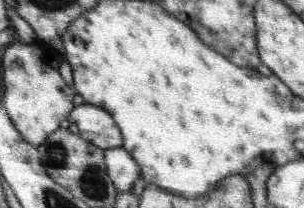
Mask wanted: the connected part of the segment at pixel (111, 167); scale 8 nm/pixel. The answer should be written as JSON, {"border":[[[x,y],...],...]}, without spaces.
{"border":[[[123,147],[106,149],[108,175],[115,182],[115,187],[120,191],[131,191],[134,181],[140,174],[137,161],[131,156],[131,153]]]}

